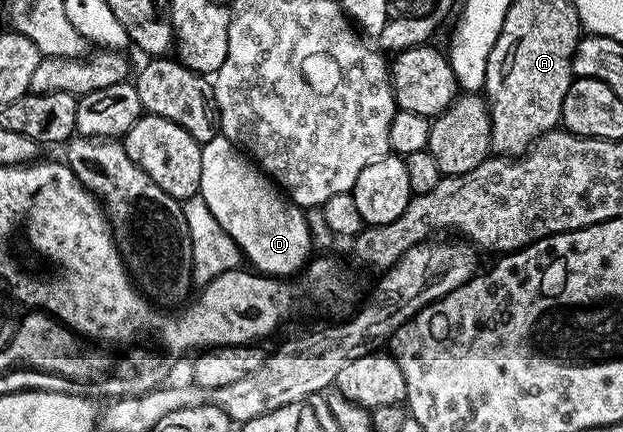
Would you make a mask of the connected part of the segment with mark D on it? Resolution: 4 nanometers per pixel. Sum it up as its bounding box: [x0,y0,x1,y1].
[200,136,312,280]

